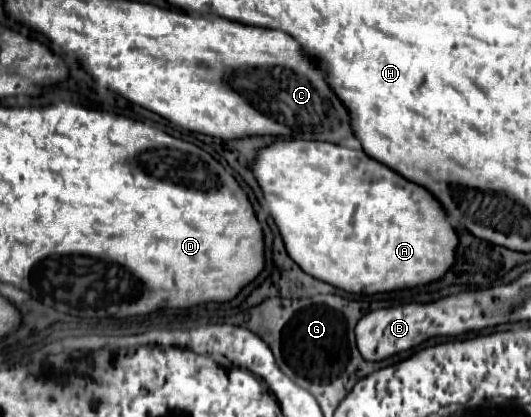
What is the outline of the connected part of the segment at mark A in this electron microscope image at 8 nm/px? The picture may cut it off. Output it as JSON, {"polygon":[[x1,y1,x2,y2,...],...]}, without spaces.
{"polygon":[[277,139,275,143,261,147,255,153,255,161,253,161,253,177,257,179,265,201,269,203,269,215,273,217,283,245,287,249,287,255,311,277,331,283,337,289,343,289,347,293,363,293,363,295,373,295,373,293,383,293,383,291,395,291,395,289,405,289,405,287,415,287,415,285,425,285,433,279,439,279,455,261,455,247,457,247,457,233,455,229,449,225,441,205,431,197,429,191,425,191,423,187,403,179,399,173,391,171,387,165,371,159,369,155,365,155,363,151,355,151,355,149,347,149,341,145,333,145,333,143,325,143,325,141,311,141,311,139]]}

